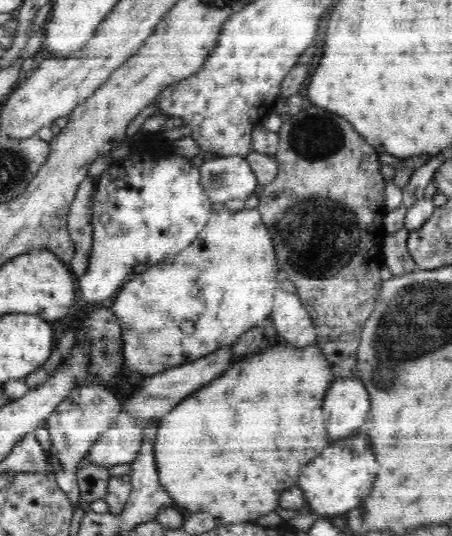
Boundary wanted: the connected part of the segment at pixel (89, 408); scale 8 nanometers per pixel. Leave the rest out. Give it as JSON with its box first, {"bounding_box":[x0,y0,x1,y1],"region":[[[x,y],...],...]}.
{"bounding_box":[46,382,120,512],"region":[[[85,382],[74,388],[70,392],[70,395],[68,395],[68,397],[48,416],[48,419],[46,419],[46,426],[51,439],[50,448],[46,453],[50,455],[50,457],[58,459],[58,462],[62,466],[62,469],[55,475],[57,477],[58,486],[61,487],[71,501],[72,512],[75,512],[82,503],[76,475],[77,465],[79,461],[84,459],[88,454],[92,445],[100,439],[100,434],[111,426],[111,423],[120,412],[120,400],[116,398],[115,393],[101,385],[88,384]]]}

